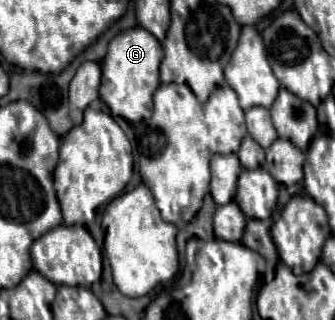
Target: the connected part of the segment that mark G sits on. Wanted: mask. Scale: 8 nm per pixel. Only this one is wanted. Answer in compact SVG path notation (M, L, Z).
M141 26L125 30L109 42L109 52L101 62L103 76L101 76L99 94L103 102L109 106L113 116L125 118L131 124L151 118L151 110L153 110L151 98L159 86L161 54L163 48L157 42L157 38L153 38L153 34L149 34L147 30L141 30Z

